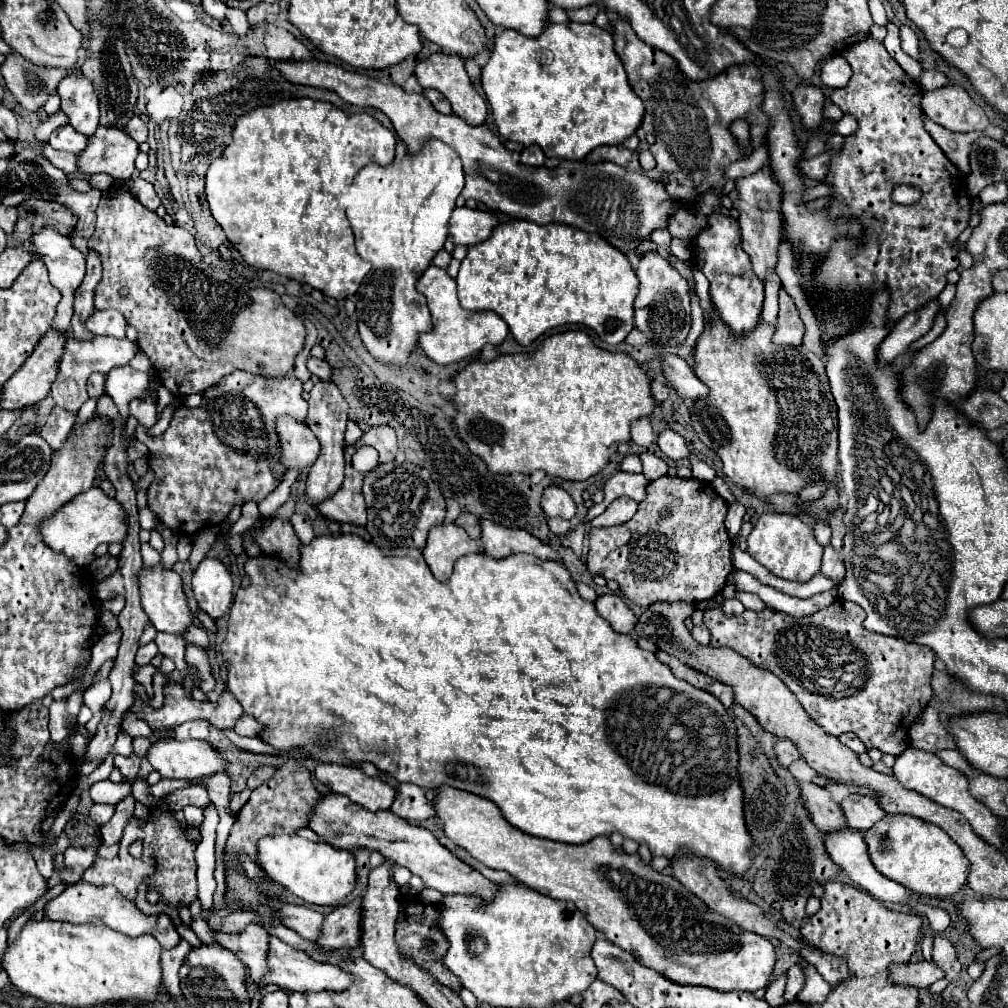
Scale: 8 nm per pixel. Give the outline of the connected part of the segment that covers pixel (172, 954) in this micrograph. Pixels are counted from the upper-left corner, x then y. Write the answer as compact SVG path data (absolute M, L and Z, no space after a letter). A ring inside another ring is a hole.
M180 943L178 947L174 947L172 951L164 951L162 953L162 969L164 969L164 987L170 993L172 999L176 1001L184 1001L184 995L180 991L180 981L178 981L178 969L184 961L184 955L188 955L192 951L192 947L188 943Z

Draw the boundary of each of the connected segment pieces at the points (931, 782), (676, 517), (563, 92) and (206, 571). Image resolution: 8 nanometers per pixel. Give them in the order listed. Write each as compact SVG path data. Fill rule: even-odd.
M908 747L900 757L896 757L896 763L894 763L892 771L894 771L894 777L906 789L918 791L920 795L932 799L934 803L940 803L942 807L950 807L950 809L962 813L968 819L968 823L972 825L974 833L978 833L984 841L992 843L994 847L998 847L998 849L1002 847L1002 819L992 815L986 805L976 801L968 793L968 777L962 771L958 771L954 767L948 767L936 753L916 749L916 747Z
M670 475L650 481L646 493L646 501L638 505L638 513L630 521L590 531L590 551L586 559L588 571L592 575L614 579L620 585L620 593L642 607L650 607L658 601L702 603L720 595L728 581L728 575L734 571L732 541L724 527L724 517L728 511L726 501L714 491L714 487L708 481L682 479ZM662 511L668 511L668 515L662 517Z
M560 23L546 25L538 37L528 37L518 31L504 31L496 37L488 65L482 69L482 89L492 107L492 117L498 133L508 139L528 145L540 145L546 157L570 161L584 159L600 145L620 145L636 133L644 119L644 103L632 91L624 63L616 55L612 35L594 23Z
M202 559L192 577L192 591L204 613L212 619L222 617L234 599L234 581L220 559Z

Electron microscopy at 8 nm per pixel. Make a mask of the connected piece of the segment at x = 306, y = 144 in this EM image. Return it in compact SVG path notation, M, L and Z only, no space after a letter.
M308 97L288 99L270 107L252 109L236 121L232 143L208 167L206 199L214 219L248 265L312 285L328 297L346 299L358 291L370 271L370 261L362 259L354 249L354 233L346 215L350 183L370 163L392 163L394 153L394 133L372 115L348 115L332 103Z

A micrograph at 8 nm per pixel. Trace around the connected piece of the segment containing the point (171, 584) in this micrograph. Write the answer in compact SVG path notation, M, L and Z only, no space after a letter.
M156 565L152 569L142 569L140 571L140 593L142 593L142 607L158 631L184 637L188 627L194 625L196 615L188 607L188 599L182 589L182 579L176 571L166 571L162 565Z

